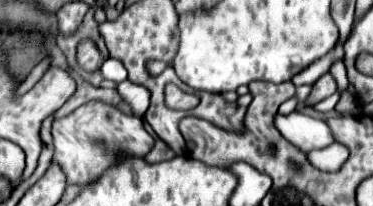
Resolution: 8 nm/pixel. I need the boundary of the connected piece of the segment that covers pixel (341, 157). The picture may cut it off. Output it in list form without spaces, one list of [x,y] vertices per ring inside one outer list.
[[[331,143],[323,149],[315,149],[315,151],[309,151],[309,163],[315,165],[317,169],[323,169],[323,171],[339,171],[341,165],[345,163],[345,157],[349,155],[347,149],[341,145],[341,143]]]

